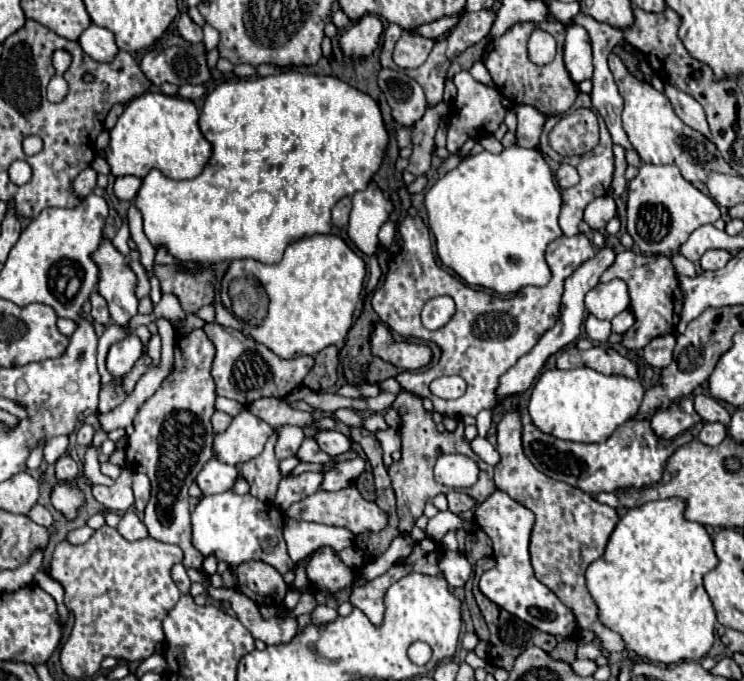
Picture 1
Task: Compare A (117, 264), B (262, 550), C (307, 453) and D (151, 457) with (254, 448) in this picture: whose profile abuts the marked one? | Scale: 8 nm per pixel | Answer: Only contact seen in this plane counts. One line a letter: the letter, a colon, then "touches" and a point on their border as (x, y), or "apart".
A: apart
B: apart
C: apart
D: touches (212, 446)

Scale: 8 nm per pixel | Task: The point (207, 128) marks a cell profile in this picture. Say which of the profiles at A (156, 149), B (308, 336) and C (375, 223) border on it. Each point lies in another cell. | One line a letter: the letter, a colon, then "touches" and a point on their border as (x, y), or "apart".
A: touches (202, 168)
B: touches (283, 253)
C: touches (362, 188)

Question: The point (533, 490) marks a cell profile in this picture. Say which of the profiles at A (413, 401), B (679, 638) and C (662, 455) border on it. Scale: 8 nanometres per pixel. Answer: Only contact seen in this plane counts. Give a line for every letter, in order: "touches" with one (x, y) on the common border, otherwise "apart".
A: touches (493, 478)
B: touches (592, 595)
C: touches (544, 472)

